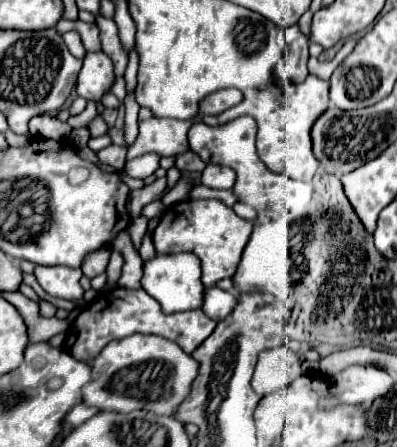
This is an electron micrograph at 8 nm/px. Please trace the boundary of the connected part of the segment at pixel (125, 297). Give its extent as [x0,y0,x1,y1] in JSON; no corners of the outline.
[64,287,216,361]

